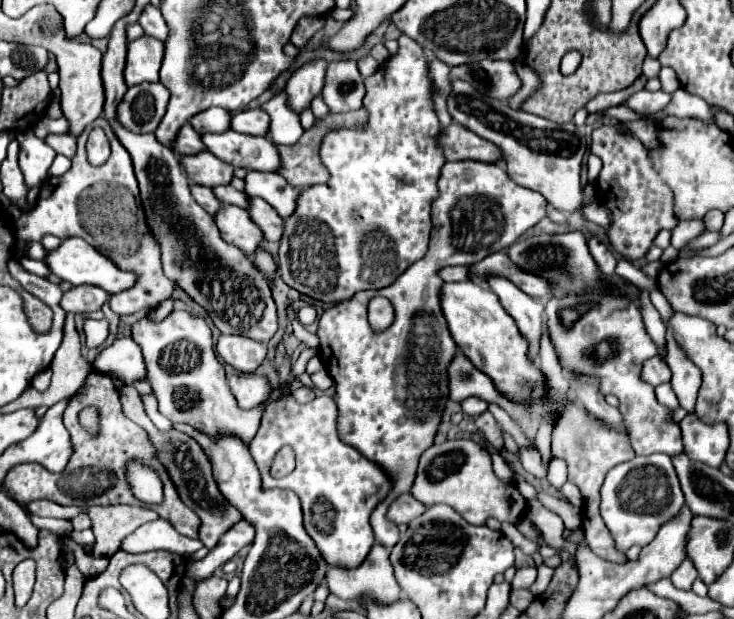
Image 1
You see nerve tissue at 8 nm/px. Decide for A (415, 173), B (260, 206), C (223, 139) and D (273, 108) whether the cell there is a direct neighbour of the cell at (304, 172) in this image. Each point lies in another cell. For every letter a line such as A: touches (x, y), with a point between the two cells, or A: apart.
A: touches (320, 145)
B: apart
C: touches (278, 155)
D: touches (291, 144)

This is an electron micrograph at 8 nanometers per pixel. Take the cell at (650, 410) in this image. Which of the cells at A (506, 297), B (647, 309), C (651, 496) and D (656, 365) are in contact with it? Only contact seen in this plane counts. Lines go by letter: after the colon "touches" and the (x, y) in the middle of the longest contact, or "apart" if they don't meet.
A: touches (544, 317)
B: touches (646, 329)
C: touches (654, 453)
D: touches (640, 372)

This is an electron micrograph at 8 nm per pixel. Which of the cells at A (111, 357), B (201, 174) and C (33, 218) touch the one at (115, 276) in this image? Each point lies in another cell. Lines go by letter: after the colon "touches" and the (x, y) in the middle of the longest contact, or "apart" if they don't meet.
A: apart
B: apart
C: touches (108, 258)

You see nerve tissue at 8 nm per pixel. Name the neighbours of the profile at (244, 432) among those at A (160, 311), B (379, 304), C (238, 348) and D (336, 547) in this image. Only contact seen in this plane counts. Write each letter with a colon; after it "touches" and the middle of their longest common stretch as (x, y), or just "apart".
A: touches (158, 320)
B: apart
C: touches (216, 353)
D: touches (259, 425)

